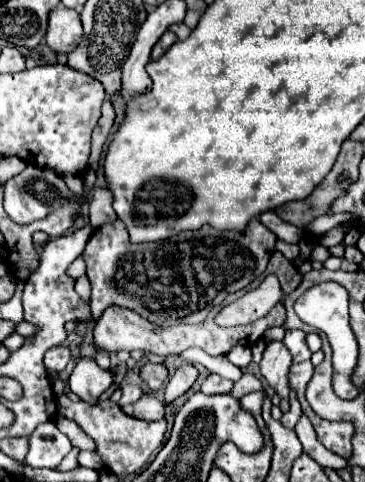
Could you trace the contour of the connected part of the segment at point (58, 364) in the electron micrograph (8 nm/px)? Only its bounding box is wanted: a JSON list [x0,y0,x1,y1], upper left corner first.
[45,346,71,372]

